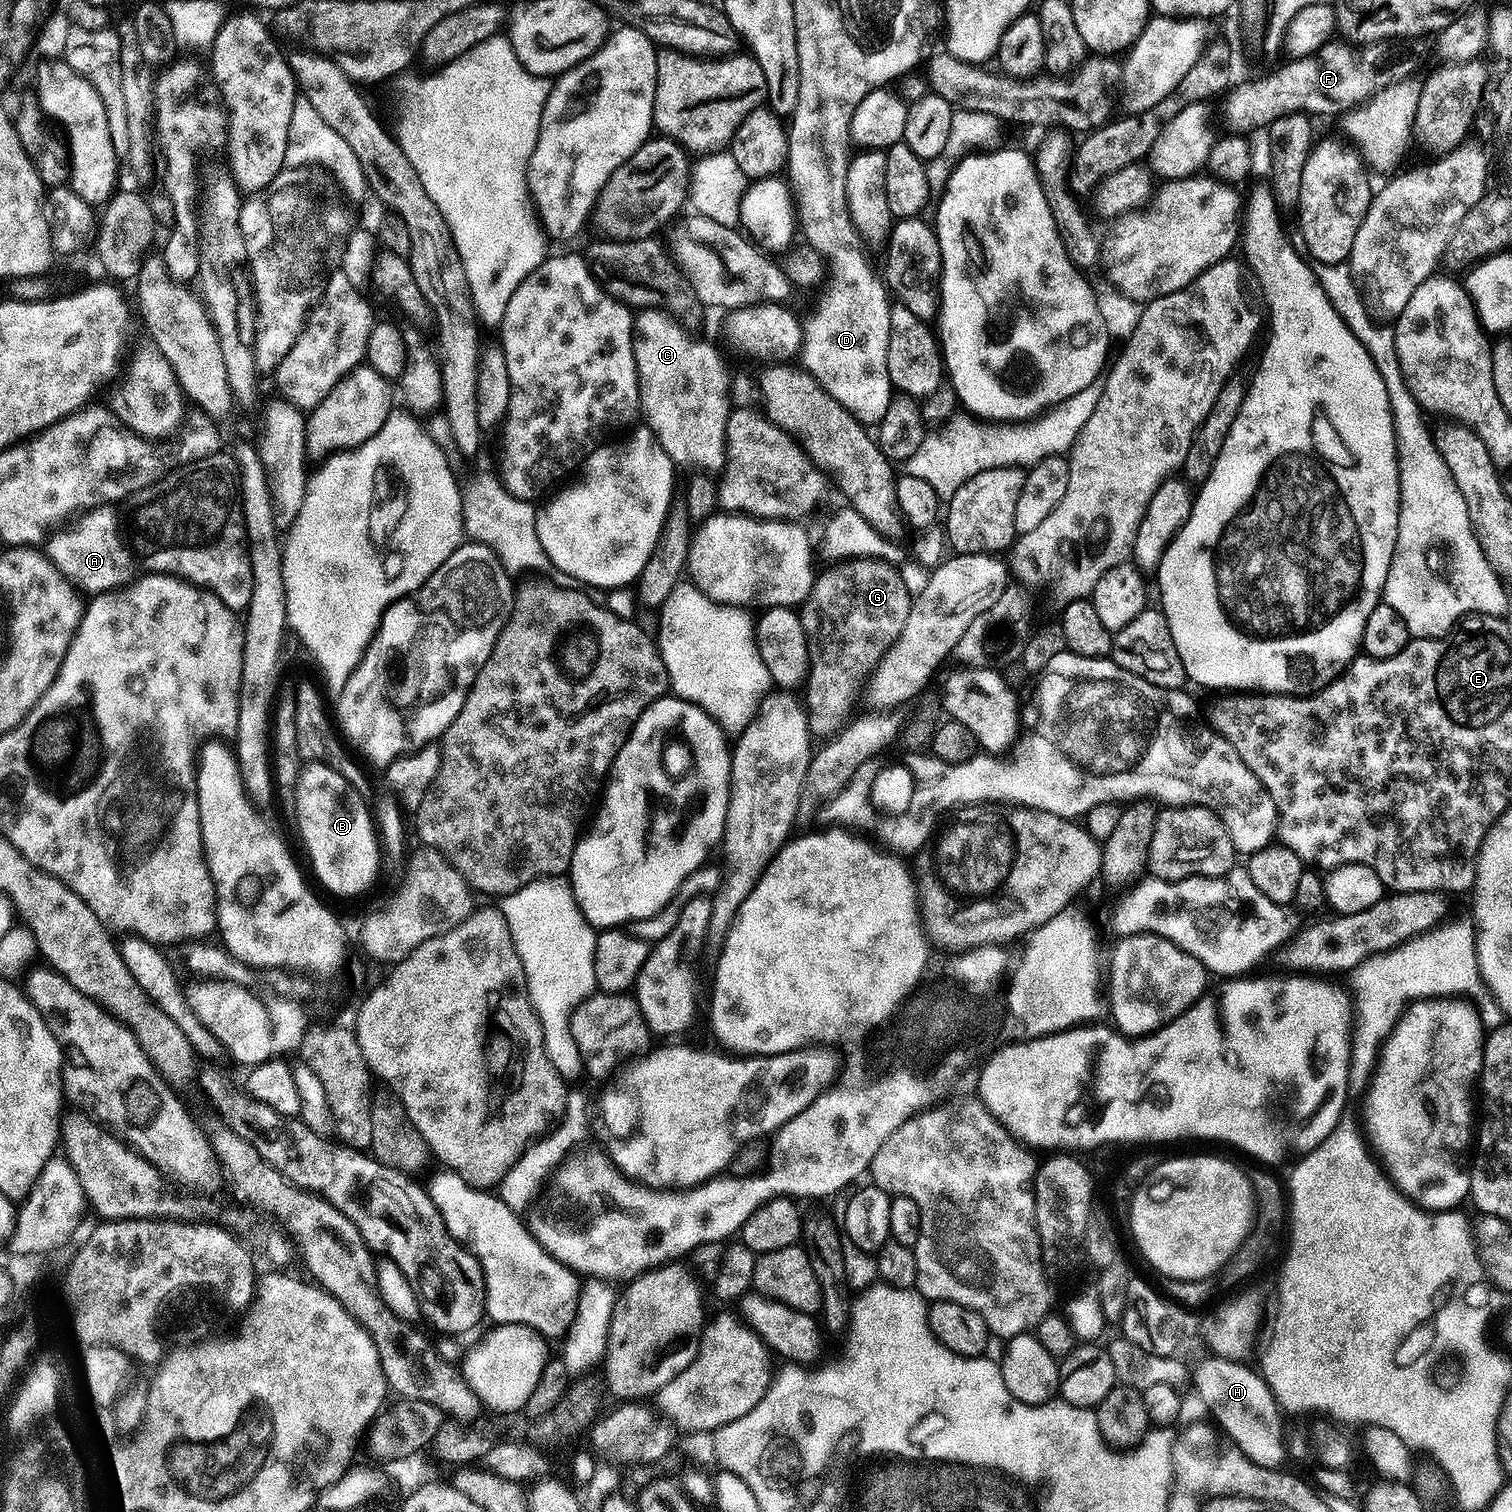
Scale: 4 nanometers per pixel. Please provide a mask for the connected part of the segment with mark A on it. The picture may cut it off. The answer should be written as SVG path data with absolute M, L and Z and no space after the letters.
M108 502L88 508L73 528L58 533L46 547L48 558L86 594L111 592L127 585L134 576L134 556L125 537L120 537L120 520L112 508L115 507Z

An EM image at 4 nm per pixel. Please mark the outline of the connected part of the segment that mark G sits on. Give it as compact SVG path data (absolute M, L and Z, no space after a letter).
M862 556L853 558L851 560L842 560L833 563L824 573L817 575L812 581L812 589L810 594L804 600L802 607L799 609L800 621L804 627L804 632L808 636L808 656L810 659L809 674L806 681L806 689L808 688L808 700L806 699L806 708L810 713L808 717L808 730L812 733L813 737L820 738L820 736L829 737L835 733L844 723L844 715L847 714L851 708L852 703L856 700L856 695L861 695L862 689L867 685L868 678L878 665L880 659L888 653L888 648L900 636L902 626L906 626L906 618L910 618L910 606L912 605L914 596L910 591L908 593L908 584L900 577L901 569L897 565L890 564L885 560L877 559L875 556Z

